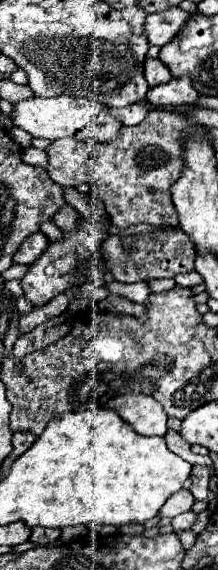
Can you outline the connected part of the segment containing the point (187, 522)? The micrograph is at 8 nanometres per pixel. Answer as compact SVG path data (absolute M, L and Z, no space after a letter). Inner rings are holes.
M187 511L183 515L179 515L179 517L175 517L171 522L173 530L177 532L181 531L181 529L190 529L195 523L196 517L197 514L193 513L193 511Z

